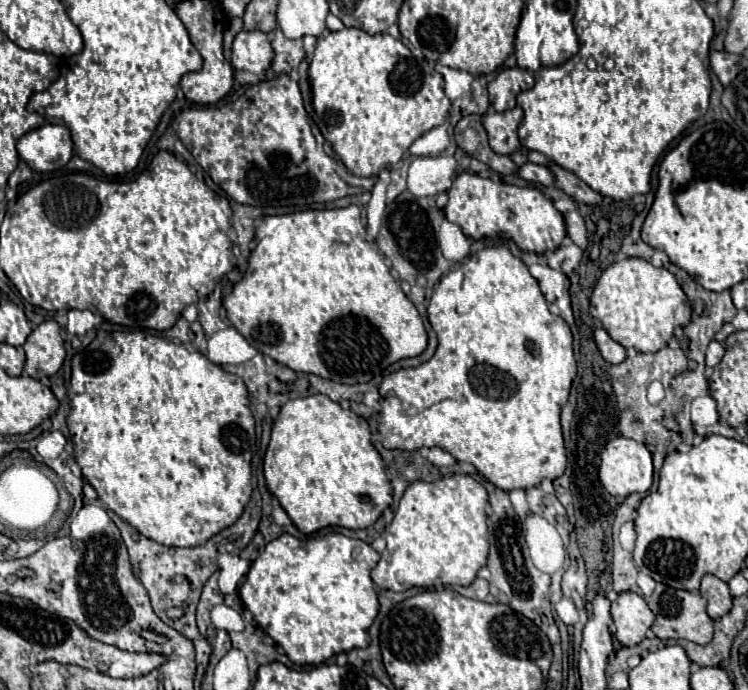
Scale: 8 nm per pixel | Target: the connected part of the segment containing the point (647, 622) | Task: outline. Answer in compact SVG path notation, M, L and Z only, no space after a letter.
M622 592L612 602L610 608L614 628L616 628L616 640L622 646L636 646L644 640L648 628L654 622L654 614L648 608L646 600L640 594L634 592Z

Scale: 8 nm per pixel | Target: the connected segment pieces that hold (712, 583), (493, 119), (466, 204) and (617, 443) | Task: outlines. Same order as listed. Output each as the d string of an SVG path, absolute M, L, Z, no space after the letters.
M708 574L704 580L702 580L702 586L700 586L700 594L706 598L708 602L708 616L712 620L718 620L722 618L724 614L730 612L732 608L732 594L728 590L728 584L722 582L720 578Z
M520 106L506 110L506 112L494 112L484 118L484 128L488 132L490 148L496 154L514 154L520 150L520 140L518 140L518 126L522 124L524 112Z
M472 172L461 173L448 190L448 204L444 214L458 224L468 238L508 238L522 252L542 254L556 250L566 236L562 214L536 188L518 188L506 182L494 182Z
M618 436L610 440L600 454L598 477L602 487L612 496L626 497L632 492L646 492L652 486L654 470L652 470L652 454L644 444L638 444L636 440Z

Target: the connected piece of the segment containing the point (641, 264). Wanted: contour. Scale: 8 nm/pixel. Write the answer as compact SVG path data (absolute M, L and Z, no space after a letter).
M626 258L622 262L612 264L610 268L606 268L594 286L590 304L592 304L590 314L602 322L606 332L624 348L636 348L638 352L662 350L668 344L668 340L674 336L674 328L690 324L690 318L692 318L692 306L690 306L684 290L680 288L676 276L672 272L668 272L666 268L656 268L642 258Z

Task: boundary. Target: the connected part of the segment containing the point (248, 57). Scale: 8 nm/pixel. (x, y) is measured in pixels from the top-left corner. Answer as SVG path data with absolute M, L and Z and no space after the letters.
M246 30L236 34L230 58L236 72L246 70L256 76L262 76L270 68L272 60L274 60L274 50L266 34L246 32Z

